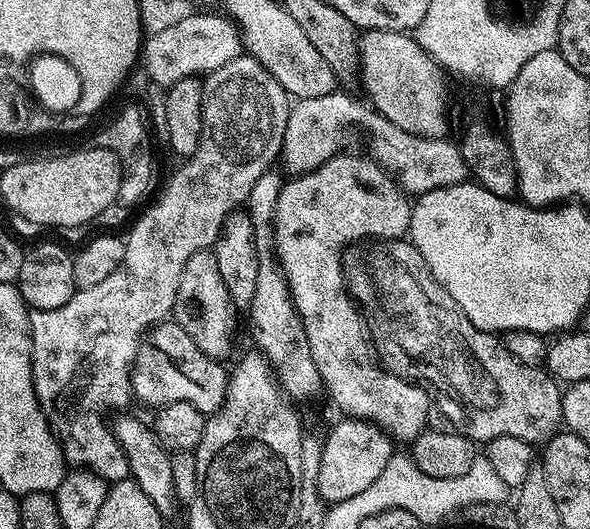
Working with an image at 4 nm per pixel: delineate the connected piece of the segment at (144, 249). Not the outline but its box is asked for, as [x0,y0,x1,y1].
[30,55,291,483]

